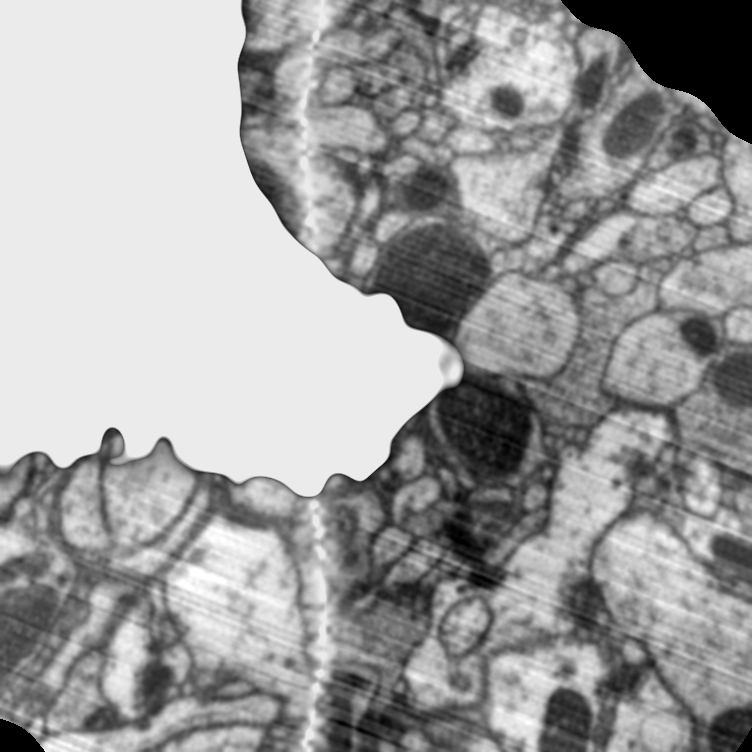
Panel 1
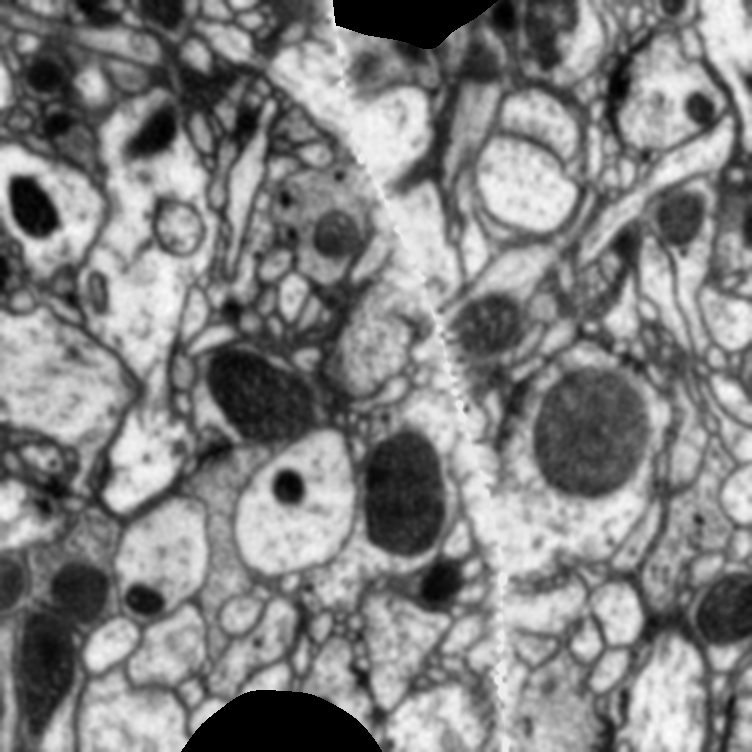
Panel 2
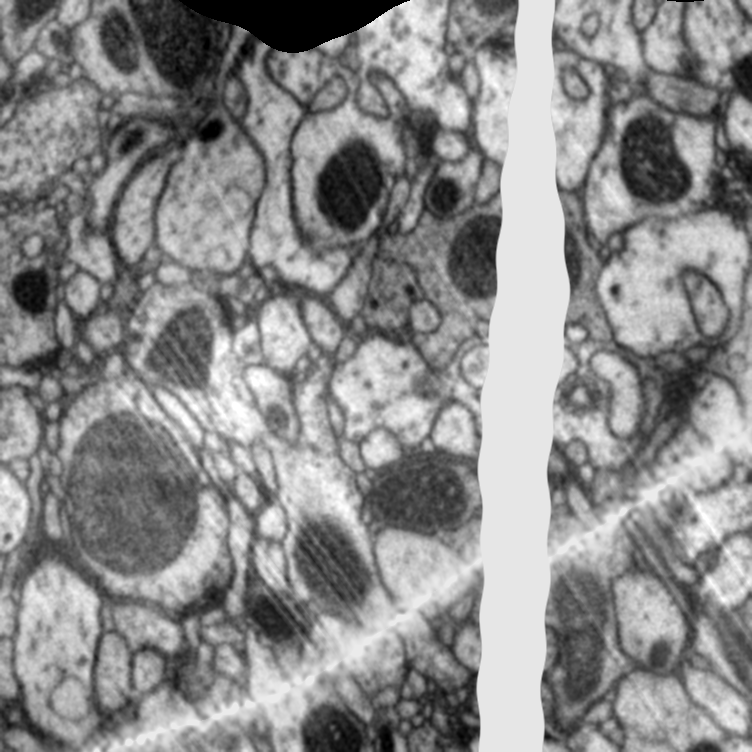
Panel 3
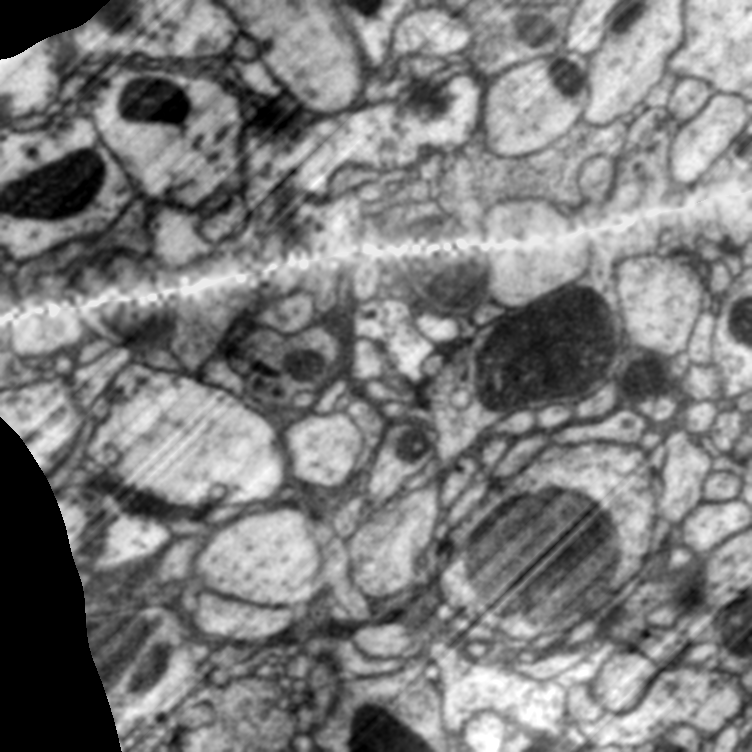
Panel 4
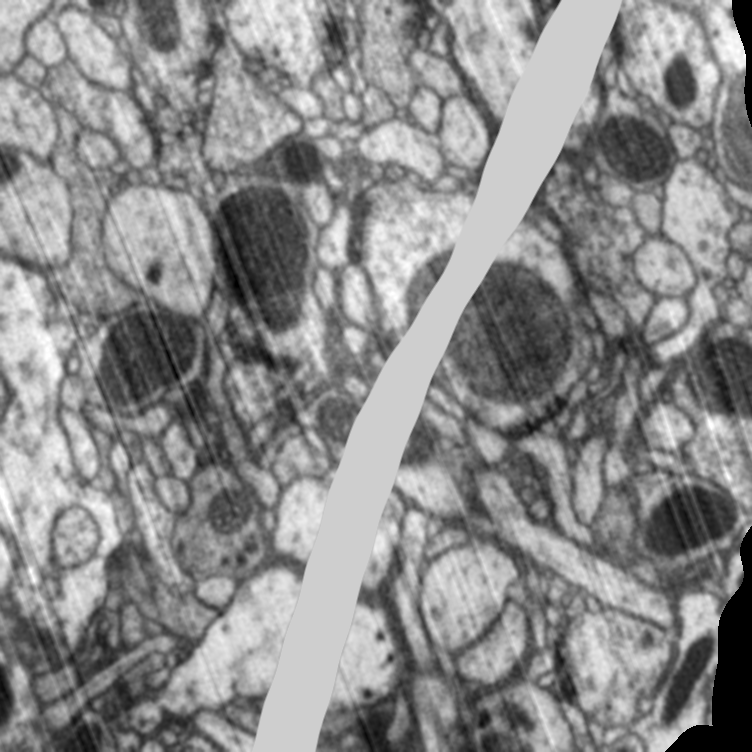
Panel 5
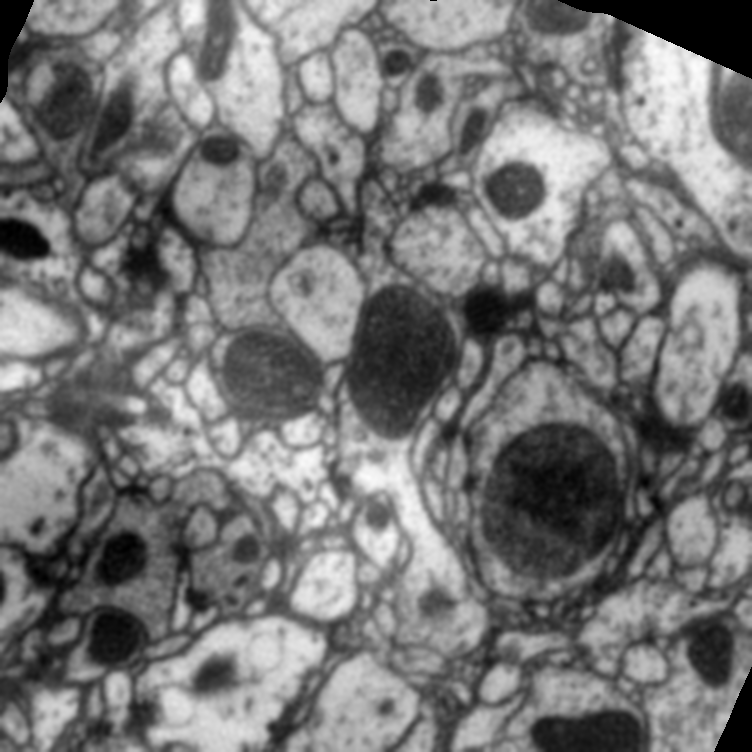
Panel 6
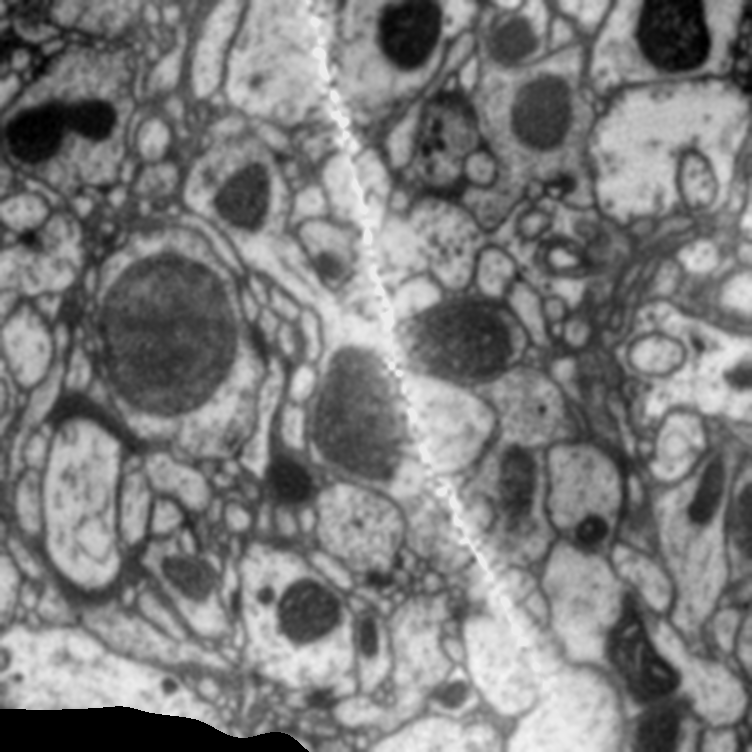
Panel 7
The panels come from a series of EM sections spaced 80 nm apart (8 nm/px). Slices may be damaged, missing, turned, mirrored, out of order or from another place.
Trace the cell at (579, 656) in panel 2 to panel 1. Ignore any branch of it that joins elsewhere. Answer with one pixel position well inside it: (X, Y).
(341, 83)

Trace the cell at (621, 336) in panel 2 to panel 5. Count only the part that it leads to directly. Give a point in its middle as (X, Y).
(548, 450)

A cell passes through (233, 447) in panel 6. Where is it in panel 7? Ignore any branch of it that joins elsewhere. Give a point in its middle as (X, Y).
(496, 273)

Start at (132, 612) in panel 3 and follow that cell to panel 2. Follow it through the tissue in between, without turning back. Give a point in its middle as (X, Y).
(546, 612)

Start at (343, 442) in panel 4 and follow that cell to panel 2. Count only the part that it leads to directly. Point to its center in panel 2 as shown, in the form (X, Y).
(412, 223)

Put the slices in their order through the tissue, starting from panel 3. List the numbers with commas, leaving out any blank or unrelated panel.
3, 7, 6, 4, 1, 5, 2

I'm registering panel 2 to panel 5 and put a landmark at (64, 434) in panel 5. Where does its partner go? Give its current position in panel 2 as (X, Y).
(176, 334)

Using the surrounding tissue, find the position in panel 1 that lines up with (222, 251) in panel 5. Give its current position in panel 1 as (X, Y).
(460, 305)

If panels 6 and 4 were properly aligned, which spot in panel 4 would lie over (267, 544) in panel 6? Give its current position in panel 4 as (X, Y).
(322, 375)

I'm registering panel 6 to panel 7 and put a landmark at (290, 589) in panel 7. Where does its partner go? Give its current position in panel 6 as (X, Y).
(524, 220)

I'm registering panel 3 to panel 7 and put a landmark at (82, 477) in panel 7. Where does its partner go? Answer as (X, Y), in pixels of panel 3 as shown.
(54, 644)

